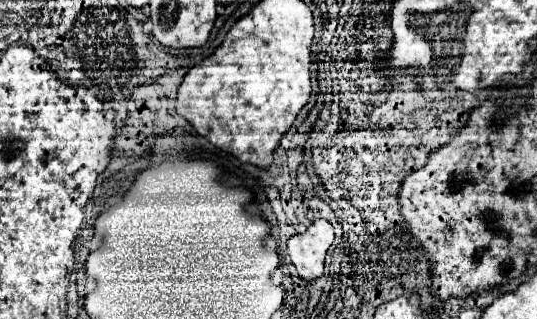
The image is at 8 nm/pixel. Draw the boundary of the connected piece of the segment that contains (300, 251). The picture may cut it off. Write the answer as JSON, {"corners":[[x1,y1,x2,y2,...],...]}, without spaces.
{"corners":[[315,219,305,233,293,235,287,241,291,263,301,279,315,281,323,275,323,259,333,237,333,225,327,219]]}

